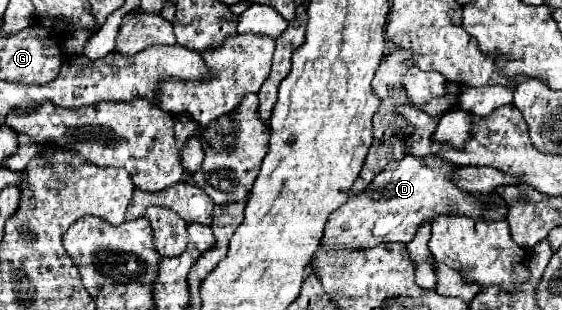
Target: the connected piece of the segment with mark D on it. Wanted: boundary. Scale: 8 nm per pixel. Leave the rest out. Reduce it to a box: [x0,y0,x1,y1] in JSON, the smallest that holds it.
[322,154,506,250]

